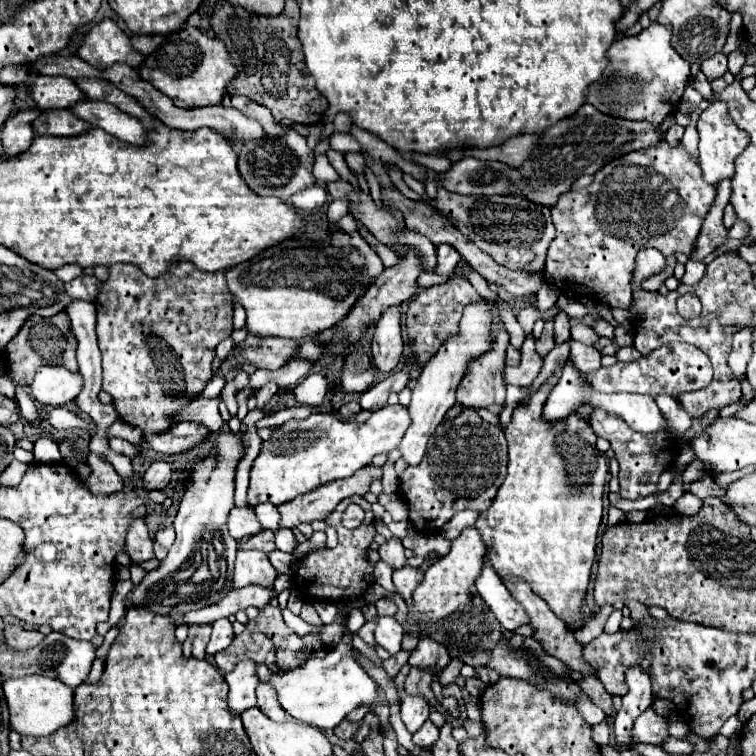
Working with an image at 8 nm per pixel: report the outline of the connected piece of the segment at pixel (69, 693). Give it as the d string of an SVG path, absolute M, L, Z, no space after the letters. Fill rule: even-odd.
M47 676L9 678L3 682L3 692L9 706L11 728L19 734L49 736L73 720L73 690L61 684L61 680Z

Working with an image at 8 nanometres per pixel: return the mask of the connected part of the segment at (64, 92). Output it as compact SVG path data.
M35 76L29 92L39 110L49 108L69 108L77 100L83 100L81 90L69 78L53 78L53 76Z

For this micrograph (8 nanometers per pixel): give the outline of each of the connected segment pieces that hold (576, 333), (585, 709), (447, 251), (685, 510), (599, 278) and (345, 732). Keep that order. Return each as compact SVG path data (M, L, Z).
M575 322L571 326L571 338L577 342L583 342L583 344L595 344L599 340L599 336L583 322Z
M585 694L575 700L575 708L577 708L579 714L581 714L589 724L593 724L593 726L605 720L605 712L603 712L597 704L593 704L593 700L591 700L589 696L585 696Z
M443 244L443 246L437 248L437 266L435 266L435 272L443 274L443 276L449 276L455 270L459 260L461 260L459 252L453 246L445 246Z
M683 494L677 502L675 502L675 510L683 516L695 516L701 510L701 500L693 494Z
M661 140L655 146L629 152L605 164L605 168L601 168L595 174L593 182L587 188L561 194L557 204L551 208L557 234L549 244L543 276L549 284L553 284L561 292L567 292L569 296L587 294L611 308L629 308L633 258L637 250L645 246L653 246L661 250L667 258L667 266L663 268L663 272L643 282L643 290L657 292L663 286L663 282L669 276L673 276L673 268L677 264L675 254L685 252L687 256L691 256L695 252L701 224L715 202L715 194L717 190L703 180L697 160L687 152L683 142L671 146L667 140Z
M343 720L337 728L335 728L335 734L339 738L345 738L345 740L351 740L355 736L355 730L359 728L359 722L349 722L349 720Z

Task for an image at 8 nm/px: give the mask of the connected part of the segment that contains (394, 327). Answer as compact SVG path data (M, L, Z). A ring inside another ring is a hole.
M389 306L381 312L381 318L375 324L371 356L373 364L381 372L393 372L403 356L403 338L401 338L401 306Z

